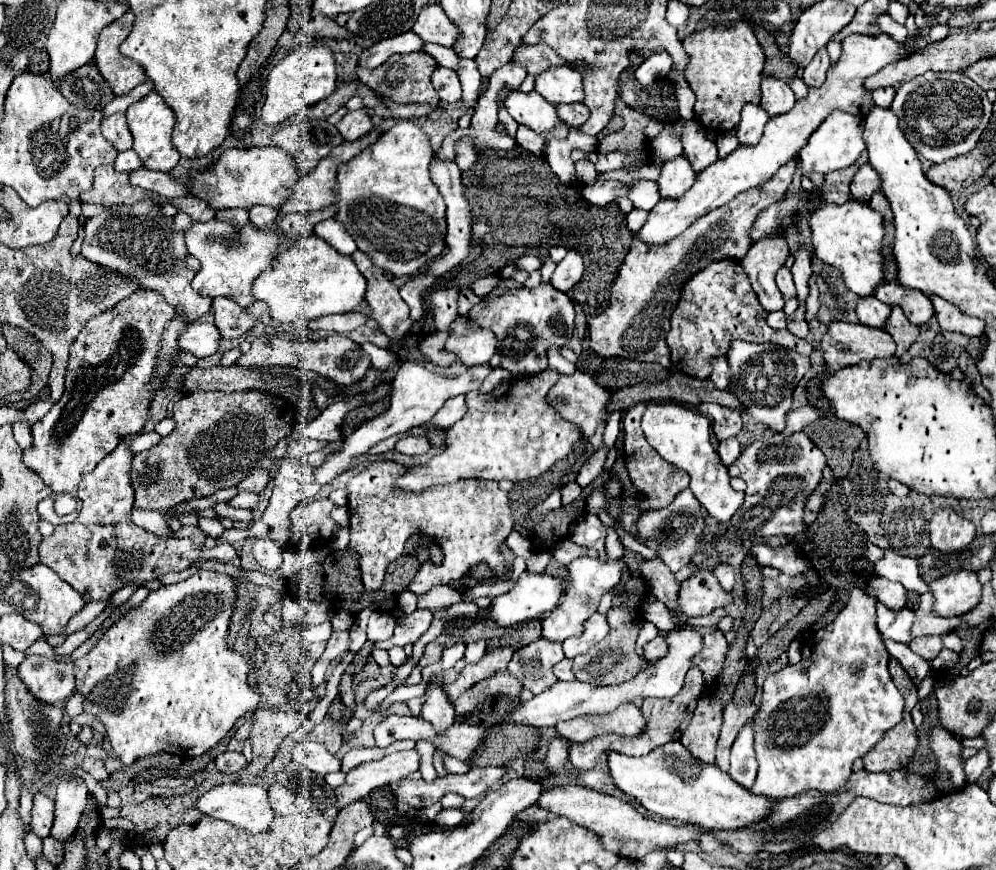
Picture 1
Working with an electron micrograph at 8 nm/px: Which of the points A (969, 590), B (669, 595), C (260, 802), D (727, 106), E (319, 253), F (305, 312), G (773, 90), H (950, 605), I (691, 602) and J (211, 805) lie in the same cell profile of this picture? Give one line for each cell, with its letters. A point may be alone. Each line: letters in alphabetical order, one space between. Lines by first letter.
A H
B
C J
D
E F
G
I

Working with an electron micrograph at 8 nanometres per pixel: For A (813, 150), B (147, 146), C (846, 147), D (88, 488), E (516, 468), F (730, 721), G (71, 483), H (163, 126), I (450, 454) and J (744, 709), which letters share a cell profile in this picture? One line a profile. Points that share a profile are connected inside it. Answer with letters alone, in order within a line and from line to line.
A C
B H
D
E I
F J
G

